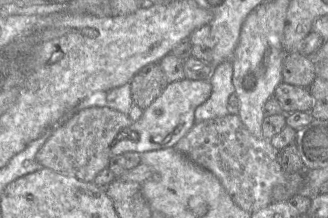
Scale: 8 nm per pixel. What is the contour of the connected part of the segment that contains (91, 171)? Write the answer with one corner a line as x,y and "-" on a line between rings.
109,107
85,108
54,130
40,148
37,161
45,168
66,175
72,175
84,182
93,182
96,175
108,168
111,146
120,131
132,124
131,118

